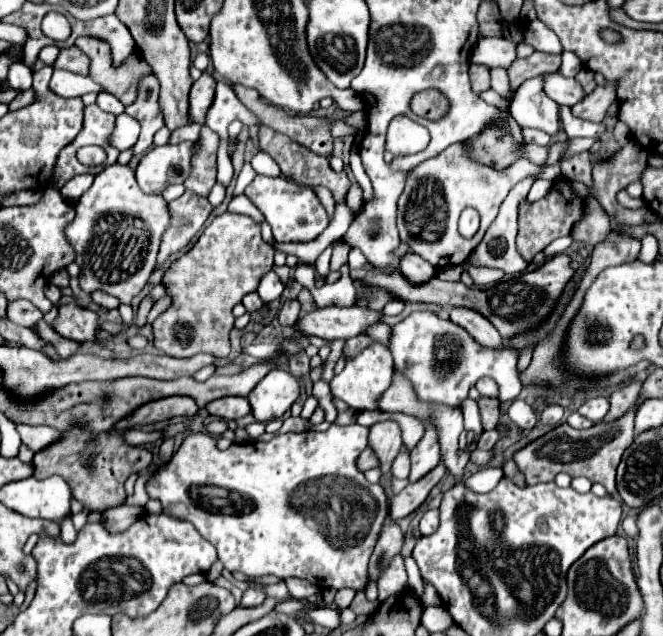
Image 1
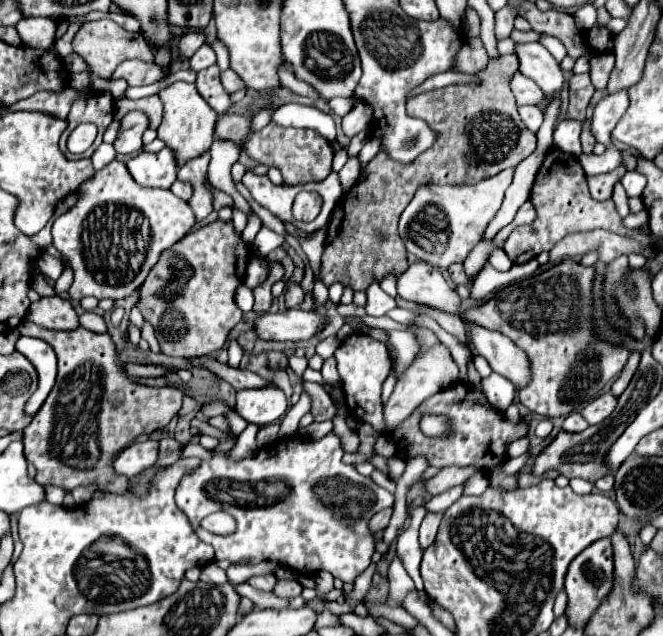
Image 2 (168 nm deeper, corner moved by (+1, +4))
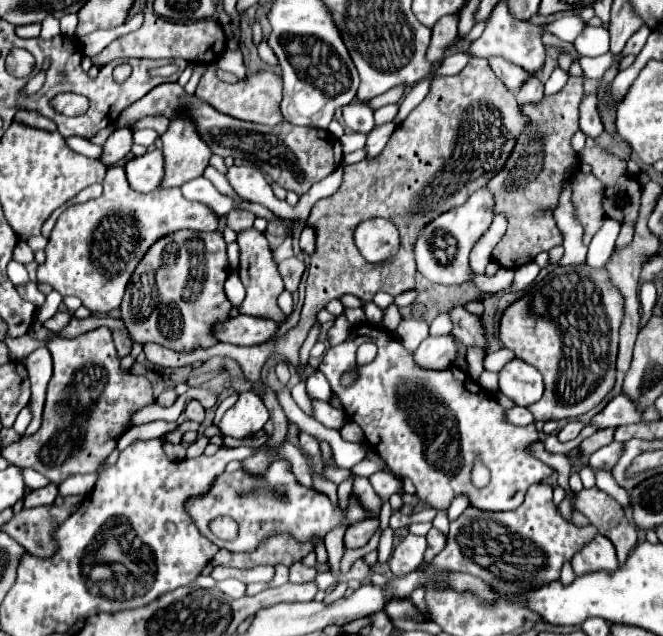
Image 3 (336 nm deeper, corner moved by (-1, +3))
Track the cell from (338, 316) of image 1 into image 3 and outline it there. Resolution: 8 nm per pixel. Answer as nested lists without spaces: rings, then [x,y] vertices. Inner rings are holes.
[[[239,314],[223,322],[223,326],[217,326],[215,336],[219,338],[219,342],[255,346],[255,344],[267,342],[277,332],[279,332],[279,322],[271,318],[255,318],[255,316]]]

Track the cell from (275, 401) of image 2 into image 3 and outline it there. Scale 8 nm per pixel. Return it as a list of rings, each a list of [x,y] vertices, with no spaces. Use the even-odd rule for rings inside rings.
[[[253,392],[239,394],[239,400],[225,412],[219,430],[227,436],[243,440],[253,432],[261,430],[269,420],[269,410],[263,406],[263,400]]]

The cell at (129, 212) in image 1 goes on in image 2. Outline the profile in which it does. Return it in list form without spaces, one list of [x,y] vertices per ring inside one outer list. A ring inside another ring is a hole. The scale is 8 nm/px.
[[[111,161],[107,167],[97,171],[95,177],[81,187],[81,191],[83,197],[77,201],[77,205],[59,215],[53,223],[53,245],[73,269],[73,283],[67,293],[77,301],[83,297],[115,301],[129,297],[141,287],[149,269],[157,263],[161,251],[185,237],[197,223],[187,201],[175,197],[171,189],[137,185],[121,161]]]

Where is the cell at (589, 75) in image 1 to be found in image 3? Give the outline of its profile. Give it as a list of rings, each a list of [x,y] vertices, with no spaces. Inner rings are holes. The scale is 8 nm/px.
[[[571,76],[559,94],[543,98],[539,104],[521,106],[531,122],[535,122],[535,130],[531,130],[531,134],[523,134],[519,146],[515,146],[515,154],[507,160],[505,170],[495,174],[495,178],[487,184],[495,194],[495,214],[505,212],[509,218],[509,228],[493,250],[493,258],[503,268],[515,270],[527,262],[533,262],[539,252],[549,252],[562,244],[553,214],[559,206],[563,186],[581,170],[581,158],[571,146],[571,136],[579,130],[581,100],[583,78]]]

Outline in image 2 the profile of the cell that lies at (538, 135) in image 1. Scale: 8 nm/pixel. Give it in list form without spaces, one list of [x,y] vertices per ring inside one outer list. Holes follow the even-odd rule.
[[[537,105],[519,107],[519,115],[521,115],[521,119],[529,125],[529,129],[531,129],[533,133],[539,131],[539,127],[541,127],[541,123],[543,123],[543,111],[541,111],[541,107],[537,107]]]

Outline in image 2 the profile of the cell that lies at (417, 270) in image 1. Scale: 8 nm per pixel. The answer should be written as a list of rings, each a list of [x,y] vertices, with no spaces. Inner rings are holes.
[[[423,261],[409,265],[409,269],[399,277],[397,293],[405,301],[427,305],[449,315],[459,317],[463,311],[459,295],[447,285],[443,273]]]

